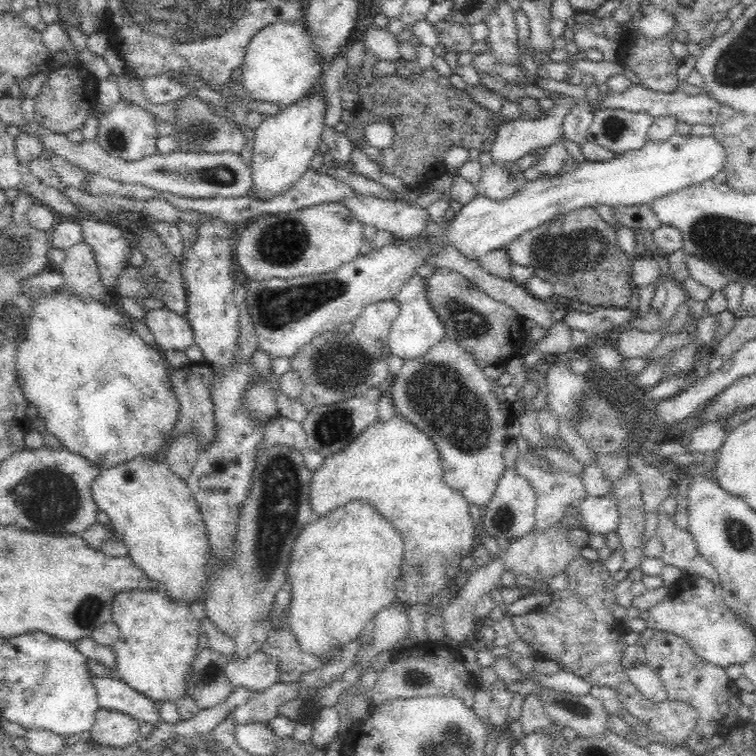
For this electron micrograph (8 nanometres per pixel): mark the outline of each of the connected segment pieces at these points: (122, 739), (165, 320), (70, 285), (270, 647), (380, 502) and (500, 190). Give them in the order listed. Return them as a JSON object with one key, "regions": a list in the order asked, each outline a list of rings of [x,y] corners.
{"regions":[[[[101,709],[89,732],[90,740],[108,748],[128,748],[141,738],[139,725],[127,714]]],[[[166,307],[148,311],[145,324],[154,335],[157,349],[161,352],[186,352],[196,345],[195,334],[188,319]]],[[[84,241],[68,248],[62,263],[65,289],[71,294],[87,295],[94,299],[106,299],[106,291],[101,284],[96,255],[92,247]]],[[[288,624],[284,625],[281,631],[276,631],[276,628],[272,627],[261,650],[278,659],[279,680],[284,683],[299,682],[302,672],[310,673],[324,666],[324,661],[320,657],[308,655],[300,649],[296,637],[288,629]]],[[[398,416],[388,422],[376,421],[344,450],[323,460],[322,465],[313,471],[309,488],[309,504],[316,517],[327,517],[330,512],[344,508],[352,502],[363,502],[380,512],[402,537],[403,563],[397,583],[397,604],[406,609],[412,605],[427,604],[458,574],[460,561],[471,555],[477,547],[474,522],[468,513],[469,503],[462,494],[443,481],[436,445],[427,434],[421,433],[411,422]]],[[[492,163],[481,172],[477,193],[486,198],[501,201],[516,194],[526,184],[524,173],[516,163]]]]}

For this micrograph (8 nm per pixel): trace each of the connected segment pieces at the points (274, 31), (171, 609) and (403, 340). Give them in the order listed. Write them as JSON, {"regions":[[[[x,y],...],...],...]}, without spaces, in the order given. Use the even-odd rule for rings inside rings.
{"regions":[[[[274,24],[258,34],[247,44],[245,57],[241,65],[242,87],[252,100],[269,102],[285,109],[298,98],[302,98],[320,78],[322,65],[316,57],[314,43],[300,24]]],[[[124,591],[117,594],[112,603],[113,621],[120,627],[120,638],[113,644],[116,655],[115,675],[119,681],[131,686],[135,692],[146,696],[152,702],[178,702],[190,696],[191,674],[198,656],[198,635],[202,633],[201,621],[192,616],[189,604],[173,600],[162,591]]],[[[419,275],[412,278],[412,282],[408,282],[408,286],[404,286],[403,290],[400,290],[396,301],[400,305],[400,314],[392,323],[389,332],[391,354],[403,361],[422,358],[446,337],[445,326],[440,315],[428,303],[426,280]]]]}

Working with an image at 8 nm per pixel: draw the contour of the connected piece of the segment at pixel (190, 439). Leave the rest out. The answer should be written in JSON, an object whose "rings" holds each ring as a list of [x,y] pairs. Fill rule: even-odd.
{"rings":[[[194,433],[181,436],[164,452],[163,461],[178,478],[185,480],[192,474],[199,455],[198,441]]]}

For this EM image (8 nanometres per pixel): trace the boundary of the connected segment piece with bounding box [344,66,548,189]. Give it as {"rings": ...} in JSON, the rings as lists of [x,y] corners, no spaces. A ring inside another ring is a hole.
{"rings":[[[432,66],[417,70],[409,77],[373,76],[372,80],[367,82],[367,85],[364,84],[360,88],[359,100],[356,101],[354,106],[355,119],[347,124],[347,129],[344,133],[353,146],[361,148],[364,154],[377,164],[380,171],[399,176],[407,184],[407,188],[410,189],[414,188],[416,184],[431,183],[434,179],[440,178],[441,175],[445,174],[444,155],[452,145],[460,146],[467,151],[473,148],[479,152],[489,152],[502,125],[517,120],[539,119],[547,115],[548,111],[545,111],[539,105],[538,99],[524,95],[514,99],[514,102],[520,107],[518,116],[512,119],[504,118],[504,116],[500,117],[499,113],[490,111],[486,107],[480,107],[466,91],[460,91],[452,87],[450,80],[440,76],[438,71],[434,70]],[[380,121],[388,121],[393,126],[393,146],[374,148],[366,144],[364,127],[368,126],[369,123]]]}

